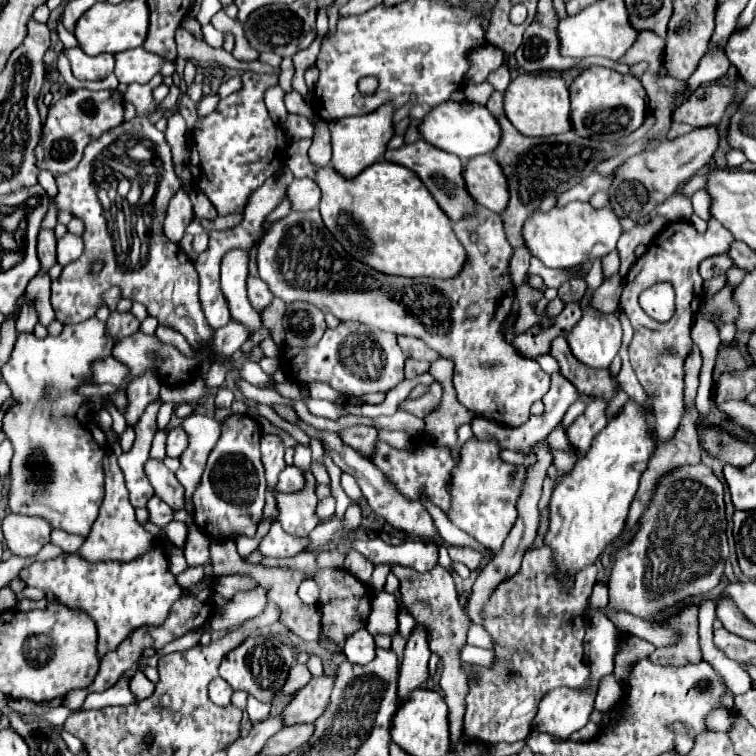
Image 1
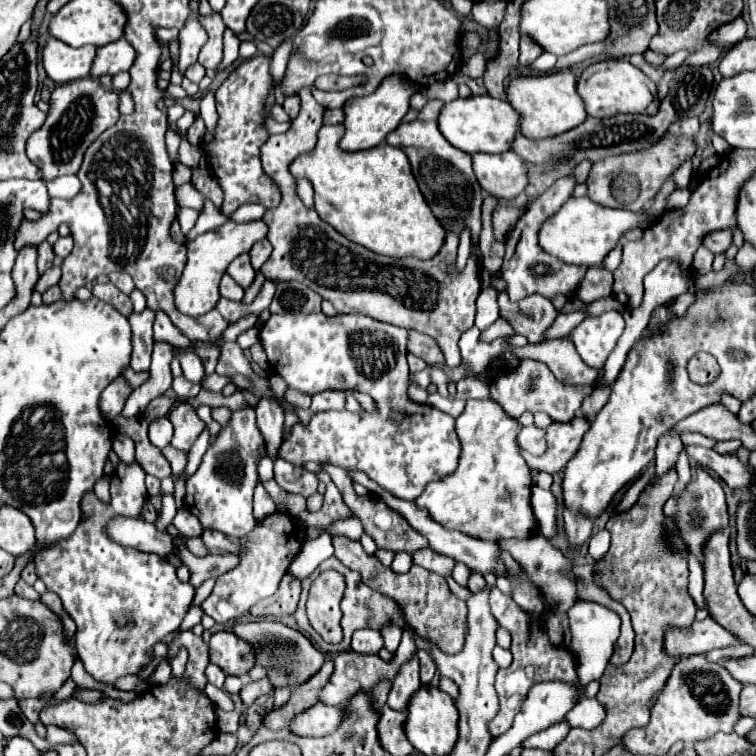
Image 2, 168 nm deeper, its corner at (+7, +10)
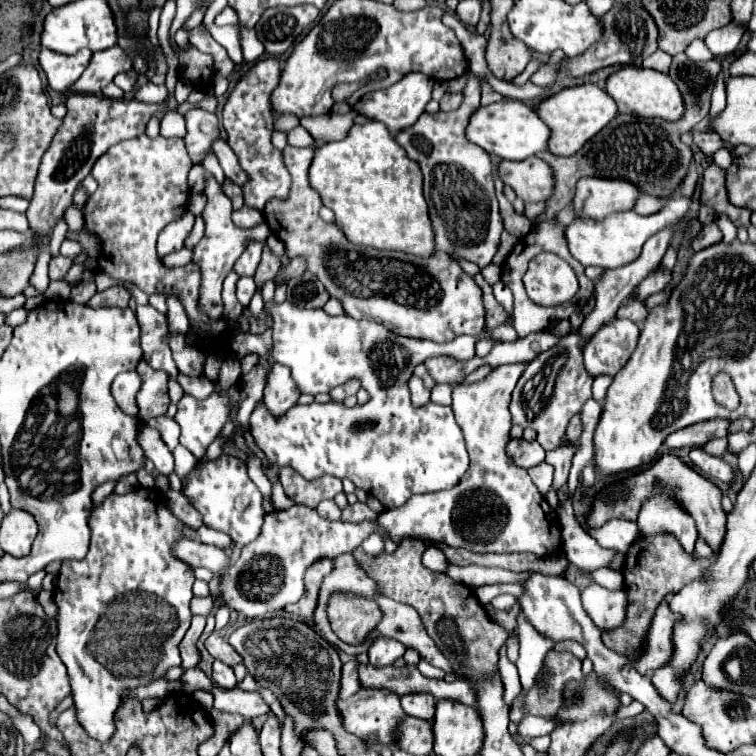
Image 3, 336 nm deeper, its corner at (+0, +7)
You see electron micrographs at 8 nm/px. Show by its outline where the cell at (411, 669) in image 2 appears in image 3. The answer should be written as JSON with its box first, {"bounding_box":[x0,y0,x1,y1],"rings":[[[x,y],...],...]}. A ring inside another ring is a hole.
{"bounding_box":[402,693,436,721],"rings":[[[428,693],[408,695],[408,697],[402,697],[402,709],[410,717],[432,721],[432,717],[436,713],[436,699],[432,695],[428,695]]]}

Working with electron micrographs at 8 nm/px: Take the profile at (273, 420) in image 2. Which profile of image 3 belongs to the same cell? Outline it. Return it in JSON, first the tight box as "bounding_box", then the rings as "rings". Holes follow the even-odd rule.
{"bounding_box":[264,363,300,415],"rings":[[[274,363],[272,371],[268,375],[268,383],[264,389],[264,405],[274,413],[274,415],[282,415],[286,413],[290,407],[296,405],[298,397],[300,397],[300,389],[298,385],[292,381],[290,369],[286,365]]]}

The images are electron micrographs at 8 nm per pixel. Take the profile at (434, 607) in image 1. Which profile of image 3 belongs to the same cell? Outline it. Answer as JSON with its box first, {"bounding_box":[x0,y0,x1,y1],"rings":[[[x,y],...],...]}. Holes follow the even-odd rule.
{"bounding_box":[352,539,506,681],"rings":[[[404,539],[394,555],[384,553],[380,557],[370,557],[362,549],[356,549],[352,555],[368,571],[368,575],[380,583],[380,591],[384,595],[412,605],[418,611],[426,633],[450,661],[456,675],[472,677],[472,681],[484,681],[498,671],[498,653],[506,641],[506,629],[488,617],[468,585],[456,583],[444,573],[426,569],[421,561],[425,550],[424,541]]]}

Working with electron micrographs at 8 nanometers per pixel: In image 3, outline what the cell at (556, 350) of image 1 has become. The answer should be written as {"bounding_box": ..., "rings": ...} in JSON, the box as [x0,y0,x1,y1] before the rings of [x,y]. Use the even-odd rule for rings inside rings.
{"bounding_box":[474,273,508,329],"rings":[[[476,273],[476,275],[474,275],[474,281],[476,281],[476,285],[482,289],[482,299],[484,299],[484,307],[486,307],[486,327],[488,327],[488,329],[494,329],[494,327],[502,325],[504,321],[508,321],[506,311],[504,311],[502,305],[494,299],[492,287],[486,283],[486,279],[484,279],[480,273]]]}

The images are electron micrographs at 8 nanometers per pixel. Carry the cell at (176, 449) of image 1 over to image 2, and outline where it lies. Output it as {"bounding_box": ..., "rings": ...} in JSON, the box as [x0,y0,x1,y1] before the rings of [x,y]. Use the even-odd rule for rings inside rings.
{"bounding_box":[149,416,173,448],"rings":[[[167,416],[157,418],[149,424],[149,440],[153,446],[165,448],[171,442],[171,436],[173,436],[173,424],[169,422]]]}

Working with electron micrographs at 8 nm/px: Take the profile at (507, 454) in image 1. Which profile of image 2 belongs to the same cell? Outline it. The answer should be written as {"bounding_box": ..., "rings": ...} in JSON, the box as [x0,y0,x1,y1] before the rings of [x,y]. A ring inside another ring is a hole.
{"bounding_box":[520,412,589,474],"rings":[[[579,412],[573,416],[573,422],[553,422],[547,428],[547,452],[543,456],[534,456],[521,449],[520,453],[531,468],[549,474],[561,472],[577,452],[585,430],[589,430],[589,420]]]}

